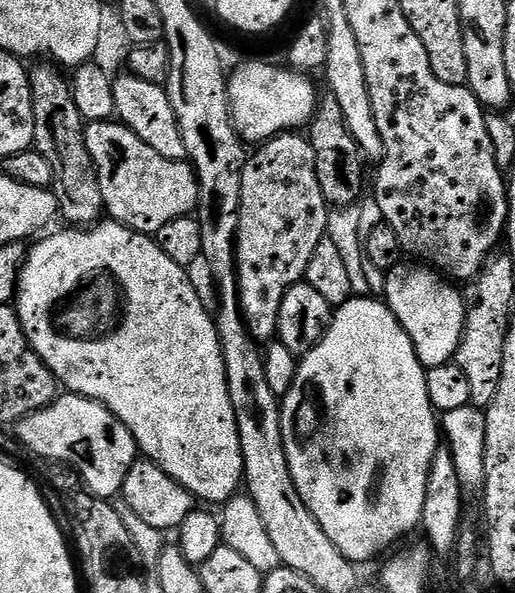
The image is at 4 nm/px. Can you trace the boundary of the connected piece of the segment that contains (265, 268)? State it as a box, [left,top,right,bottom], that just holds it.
[236,131,330,339]

